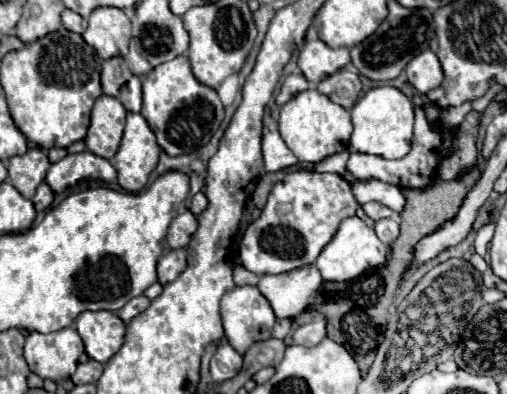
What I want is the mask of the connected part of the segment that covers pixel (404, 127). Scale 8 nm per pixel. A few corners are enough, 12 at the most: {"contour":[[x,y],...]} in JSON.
{"contour":[[374,87],[352,107],[348,151],[402,159],[414,105]]}

